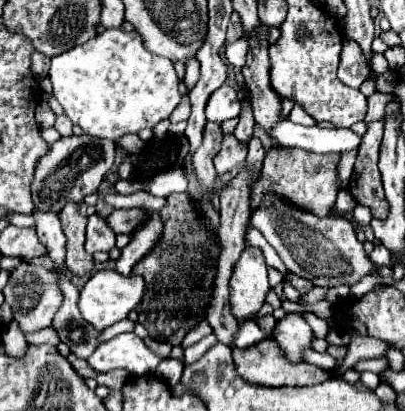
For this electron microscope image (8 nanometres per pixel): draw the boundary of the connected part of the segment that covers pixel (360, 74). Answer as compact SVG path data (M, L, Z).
M349 38L343 41L338 80L348 86L360 88L360 84L370 76L370 66L362 54L361 47L354 40L347 39Z

